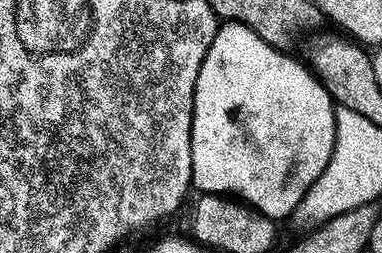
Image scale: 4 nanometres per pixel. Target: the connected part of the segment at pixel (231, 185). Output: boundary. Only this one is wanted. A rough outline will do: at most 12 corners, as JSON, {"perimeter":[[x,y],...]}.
{"perimeter":[[224,21],[193,100],[192,187],[272,220],[329,164],[315,74]]}

